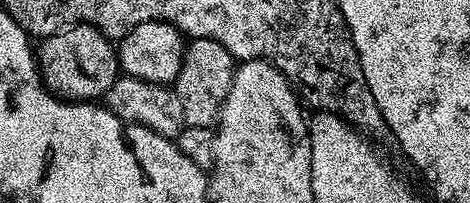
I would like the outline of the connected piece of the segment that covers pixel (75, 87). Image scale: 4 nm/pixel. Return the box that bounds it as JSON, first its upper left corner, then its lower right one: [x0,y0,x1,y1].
[37,24,121,102]

